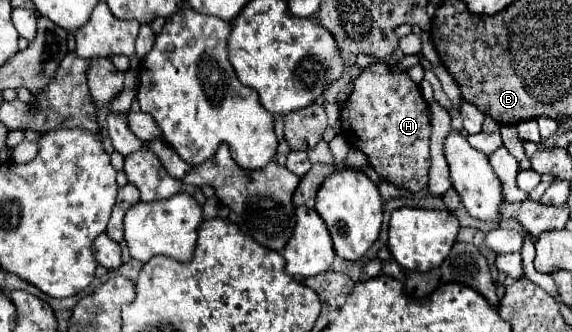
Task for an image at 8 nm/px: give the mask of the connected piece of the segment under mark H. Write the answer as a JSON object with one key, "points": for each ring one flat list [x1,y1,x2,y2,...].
{"points":[[372,63,356,79,354,91,340,111,342,137,352,149,360,149,370,167,390,183,412,193,428,185,430,171,430,111,420,87,406,71,390,73,388,65]]}

